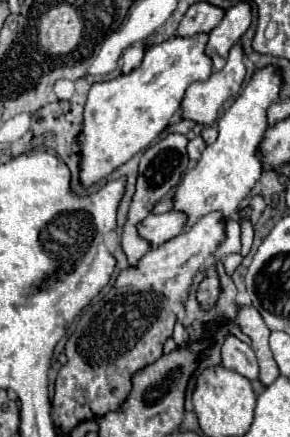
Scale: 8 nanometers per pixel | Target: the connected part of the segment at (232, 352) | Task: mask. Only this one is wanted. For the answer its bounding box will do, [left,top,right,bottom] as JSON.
[221,337,265,395]

